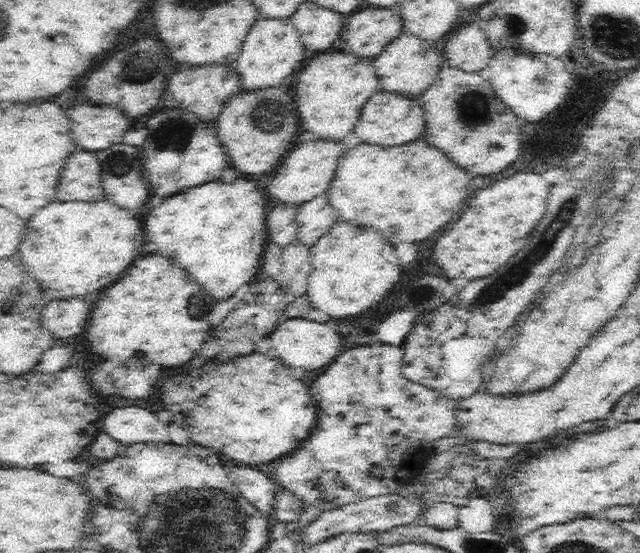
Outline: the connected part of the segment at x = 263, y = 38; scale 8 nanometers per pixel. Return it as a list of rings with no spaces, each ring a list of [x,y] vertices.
[[[258,18],[254,26],[250,26],[250,34],[246,36],[242,54],[236,60],[242,84],[246,88],[254,86],[272,86],[274,82],[280,82],[288,74],[292,74],[296,68],[302,66],[304,60],[304,44],[300,42],[300,35],[292,28],[286,28],[284,24],[290,22],[280,22],[280,20],[270,20],[270,18]]]

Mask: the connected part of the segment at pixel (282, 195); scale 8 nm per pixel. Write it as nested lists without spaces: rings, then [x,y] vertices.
[[[312,140],[312,142],[300,142],[296,144],[290,154],[282,160],[282,164],[276,168],[272,180],[268,182],[268,190],[266,192],[272,196],[273,200],[283,202],[294,202],[295,205],[301,205],[325,193],[330,189],[330,184],[334,180],[336,168],[338,168],[338,160],[342,158],[346,150],[346,142],[342,140]]]

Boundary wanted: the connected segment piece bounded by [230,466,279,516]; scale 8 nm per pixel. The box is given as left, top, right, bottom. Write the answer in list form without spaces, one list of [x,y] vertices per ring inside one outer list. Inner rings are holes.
[[[234,466],[230,470],[230,478],[240,488],[240,492],[263,514],[270,516],[275,494],[279,487],[268,476],[260,470],[246,468],[246,466]]]

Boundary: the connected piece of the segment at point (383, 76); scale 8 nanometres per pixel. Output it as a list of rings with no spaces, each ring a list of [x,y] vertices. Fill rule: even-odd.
[[[402,32],[400,36],[393,38],[374,60],[380,88],[390,90],[394,94],[412,96],[413,98],[424,93],[446,67],[444,54],[440,54],[430,42],[432,41],[424,40],[418,34],[406,32]]]

